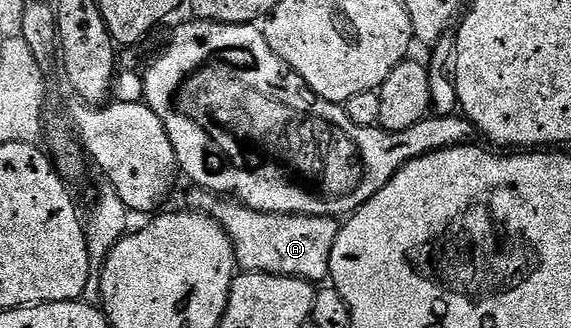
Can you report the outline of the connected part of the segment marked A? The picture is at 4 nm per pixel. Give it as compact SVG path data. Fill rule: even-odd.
M214 197L209 214L221 223L234 242L236 263L243 272L264 275L290 275L321 284L330 274L330 258L338 240L340 226L337 218L329 215L277 215L257 211L241 201Z

